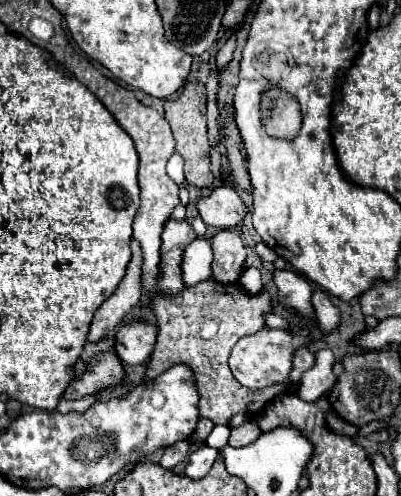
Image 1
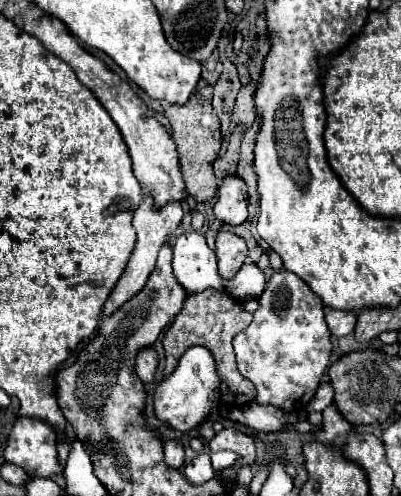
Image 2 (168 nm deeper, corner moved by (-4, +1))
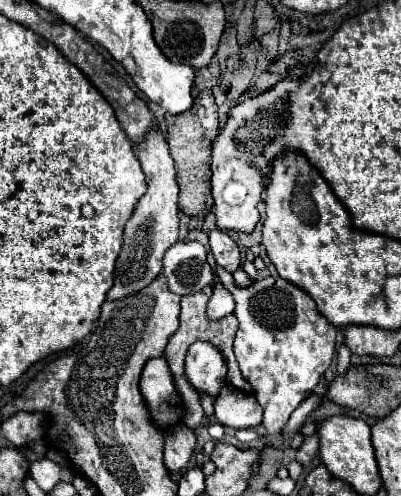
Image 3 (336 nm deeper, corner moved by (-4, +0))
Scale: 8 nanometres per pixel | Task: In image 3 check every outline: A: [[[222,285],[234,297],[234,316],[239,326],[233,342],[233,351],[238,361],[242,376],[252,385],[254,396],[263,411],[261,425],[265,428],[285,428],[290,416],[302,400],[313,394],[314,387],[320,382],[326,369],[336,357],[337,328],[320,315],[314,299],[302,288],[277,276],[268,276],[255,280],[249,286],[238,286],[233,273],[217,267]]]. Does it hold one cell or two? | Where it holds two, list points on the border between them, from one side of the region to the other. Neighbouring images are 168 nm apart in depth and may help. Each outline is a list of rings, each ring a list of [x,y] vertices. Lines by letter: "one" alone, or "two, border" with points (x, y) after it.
A: one

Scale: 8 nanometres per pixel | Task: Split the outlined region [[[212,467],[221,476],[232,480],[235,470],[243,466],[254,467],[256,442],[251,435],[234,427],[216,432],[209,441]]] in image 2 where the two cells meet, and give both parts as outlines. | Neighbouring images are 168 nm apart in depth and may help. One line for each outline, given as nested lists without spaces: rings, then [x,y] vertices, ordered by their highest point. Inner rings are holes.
[[[234,427],[225,428],[223,431],[216,432],[213,439],[209,441],[212,452],[234,451],[241,456],[241,460],[234,464],[233,467],[221,472],[221,476],[232,480],[235,470],[243,466],[254,467],[256,458],[256,442],[251,435],[244,431],[239,431]]]
[[[218,451],[212,452],[210,455],[212,467],[217,473],[224,472],[224,470],[233,467],[235,463],[241,460],[241,456],[234,451]]]

